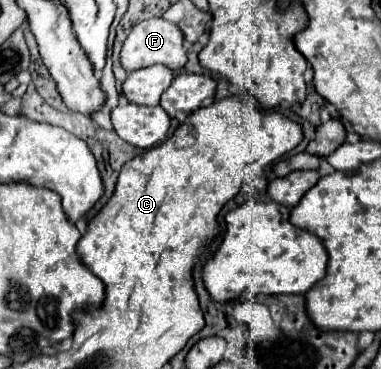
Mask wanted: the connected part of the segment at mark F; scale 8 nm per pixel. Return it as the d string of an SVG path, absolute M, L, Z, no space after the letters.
M152 18L152 20L144 20L140 24L136 24L130 32L130 36L126 38L124 46L122 46L122 68L126 72L132 70L140 70L146 68L150 64L164 64L166 68L170 68L172 72L182 70L186 64L186 48L184 48L184 34L182 30L178 30L178 26L174 26L172 22L166 22L164 18Z

